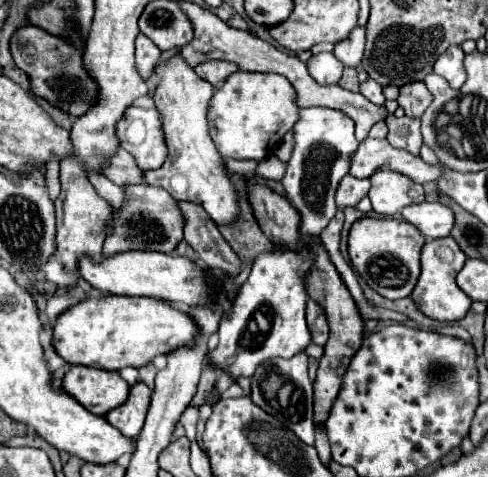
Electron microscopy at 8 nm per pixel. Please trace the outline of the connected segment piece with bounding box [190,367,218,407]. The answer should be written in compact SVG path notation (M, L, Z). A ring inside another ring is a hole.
M204 367L202 377L200 377L200 383L198 383L198 393L194 395L194 399L192 399L190 405L200 407L200 405L204 403L204 399L208 397L208 393L212 391L212 387L214 387L214 383L216 383L216 377L218 377L218 373L216 373L214 367Z

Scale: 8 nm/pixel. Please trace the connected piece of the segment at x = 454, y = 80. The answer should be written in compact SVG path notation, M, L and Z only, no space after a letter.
M450 47L446 53L442 53L438 57L438 61L434 63L434 73L442 75L450 87L460 89L462 83L466 81L466 73L464 73L464 57L466 53L460 47Z

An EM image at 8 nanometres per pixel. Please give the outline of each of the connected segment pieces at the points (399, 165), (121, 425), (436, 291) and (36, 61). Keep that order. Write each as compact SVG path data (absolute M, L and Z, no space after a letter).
M364 139L358 151L350 159L350 175L364 179L370 177L378 169L388 169L396 173L404 173L416 183L436 181L440 177L438 167L426 165L420 157L394 149L386 139Z
M142 381L132 385L128 401L124 405L112 409L106 415L106 421L110 425L114 425L122 435L126 435L130 439L136 439L140 429L144 427L144 419L146 419L146 413L148 413L150 397L152 397L152 391Z
M444 237L444 239L434 239L428 241L422 249L422 273L418 277L418 283L412 291L412 299L418 305L418 309L438 321L458 321L462 319L468 309L472 299L466 297L466 293L456 285L456 275L464 267L466 255L454 241L454 237Z
M24 25L14 31L10 39L10 51L16 65L28 73L34 95L50 101L74 117L82 115L88 109L92 97L96 95L96 85L82 67L82 53L72 49L68 41L54 37L36 25Z

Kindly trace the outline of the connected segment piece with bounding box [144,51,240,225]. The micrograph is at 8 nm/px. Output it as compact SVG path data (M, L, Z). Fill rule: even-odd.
M180 51L156 65L156 77L158 85L154 91L154 103L162 117L162 133L168 147L168 157L160 169L144 173L146 183L166 189L176 201L194 201L202 205L216 225L232 225L238 221L240 205L238 191L228 177L224 157L216 153L216 145L212 141L208 109L214 87L196 77L194 69L184 61Z

